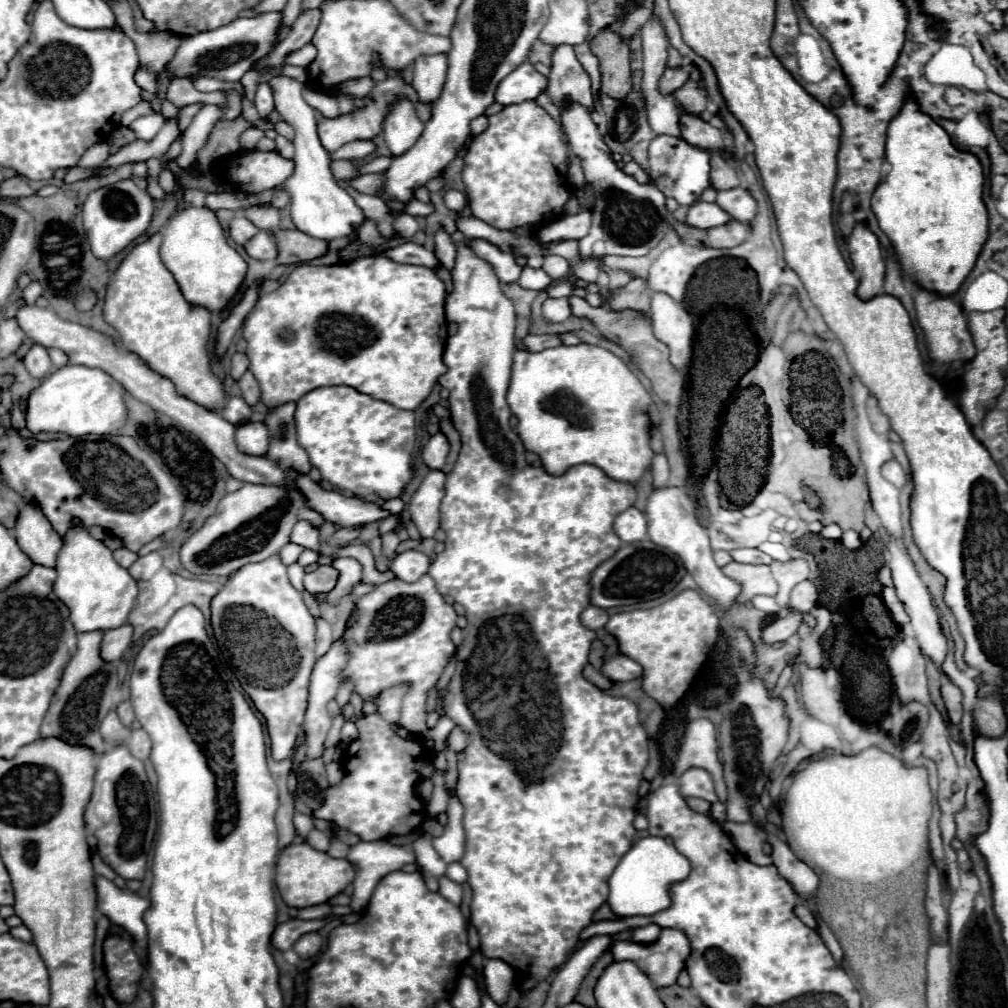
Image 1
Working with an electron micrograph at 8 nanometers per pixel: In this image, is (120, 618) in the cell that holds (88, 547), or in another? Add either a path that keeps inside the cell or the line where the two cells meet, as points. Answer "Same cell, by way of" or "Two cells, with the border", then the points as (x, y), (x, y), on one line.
Same cell, by way of (104, 605), (102, 616)

